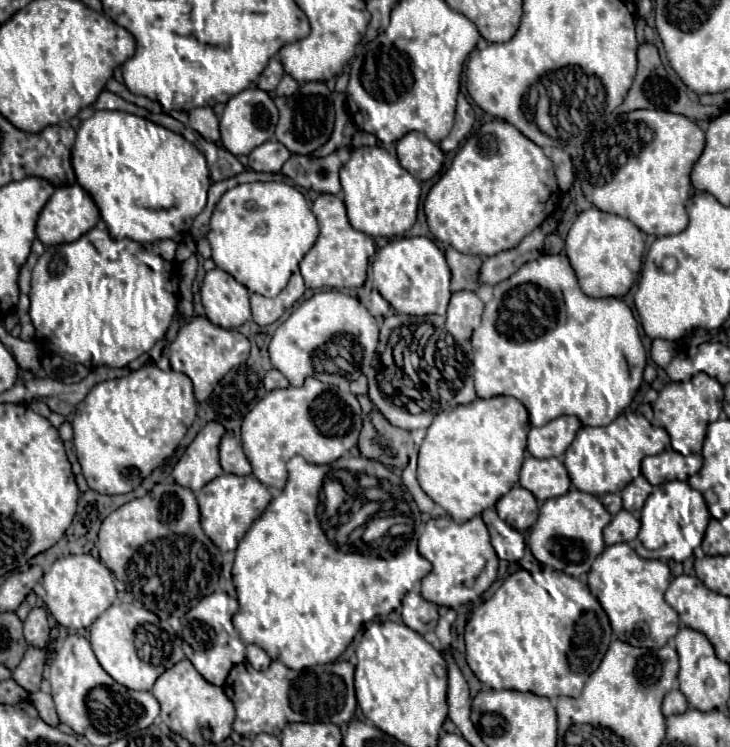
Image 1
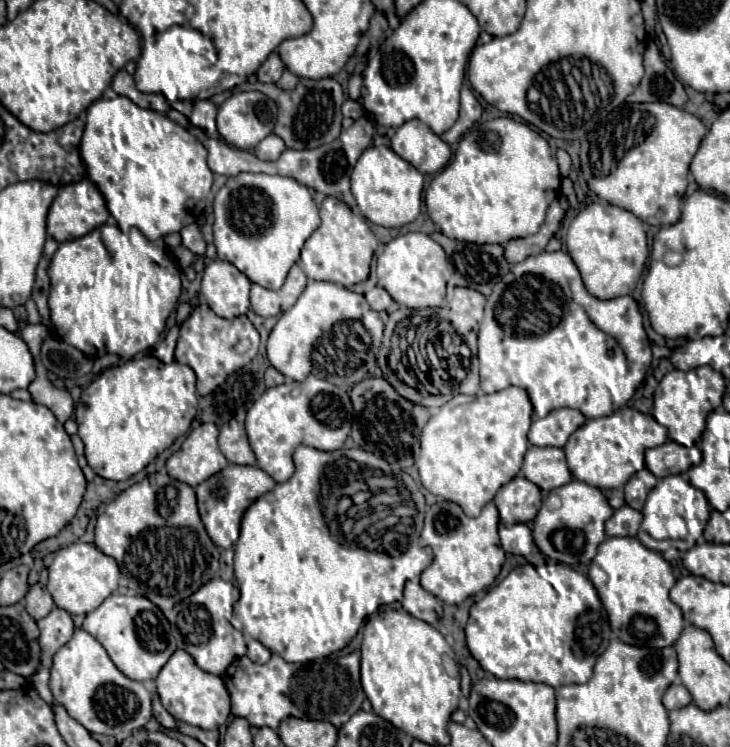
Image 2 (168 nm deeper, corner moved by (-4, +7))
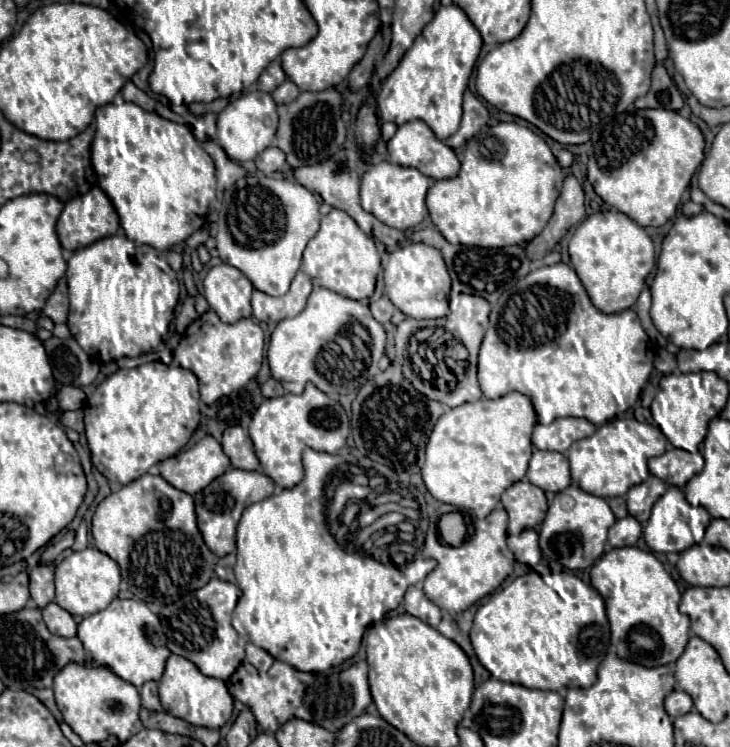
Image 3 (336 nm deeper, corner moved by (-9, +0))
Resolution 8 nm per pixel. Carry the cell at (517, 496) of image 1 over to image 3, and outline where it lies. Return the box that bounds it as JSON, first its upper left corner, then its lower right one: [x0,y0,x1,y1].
[501,481,547,533]

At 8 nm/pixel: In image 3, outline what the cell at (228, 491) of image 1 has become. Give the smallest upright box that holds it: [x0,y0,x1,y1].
[195,469,275,557]

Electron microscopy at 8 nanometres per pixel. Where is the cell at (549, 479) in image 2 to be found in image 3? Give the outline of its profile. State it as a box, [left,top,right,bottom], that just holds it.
[527,449,571,491]

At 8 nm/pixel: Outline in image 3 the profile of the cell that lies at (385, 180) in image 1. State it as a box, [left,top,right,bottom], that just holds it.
[361,161,429,231]

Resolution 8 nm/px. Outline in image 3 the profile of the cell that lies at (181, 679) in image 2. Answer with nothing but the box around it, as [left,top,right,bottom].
[159,655,233,729]

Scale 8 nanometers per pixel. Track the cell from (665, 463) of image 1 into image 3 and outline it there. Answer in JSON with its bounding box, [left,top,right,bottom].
[649,449,704,489]

